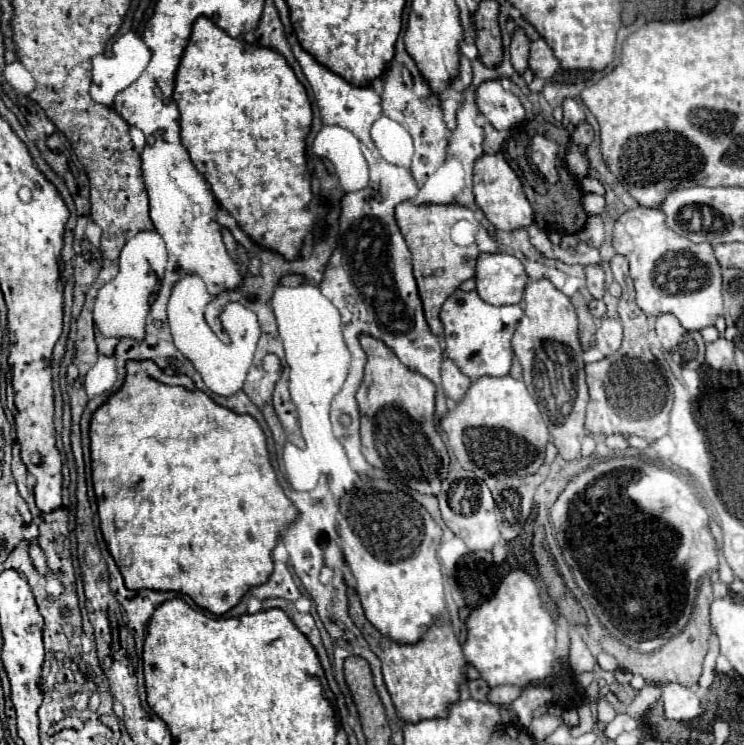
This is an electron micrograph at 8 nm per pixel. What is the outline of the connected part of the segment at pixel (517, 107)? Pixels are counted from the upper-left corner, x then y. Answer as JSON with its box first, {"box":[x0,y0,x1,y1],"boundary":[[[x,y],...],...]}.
{"box":[475,80,525,130],"boundary":[[[489,80],[477,86],[475,104],[479,112],[493,124],[497,130],[513,128],[515,124],[525,120],[525,110],[519,98],[505,90],[499,80]]]}

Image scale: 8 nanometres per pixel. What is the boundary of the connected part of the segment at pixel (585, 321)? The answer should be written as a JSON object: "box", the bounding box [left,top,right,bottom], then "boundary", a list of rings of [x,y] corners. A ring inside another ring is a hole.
{"box":[571,292,597,350],"boundary":[[[575,292],[571,296],[571,302],[573,302],[577,318],[579,318],[579,342],[581,342],[581,348],[589,350],[595,344],[593,336],[595,336],[595,330],[597,330],[597,320],[591,316],[591,312],[587,308],[587,302],[583,300],[583,296],[579,292]]]}

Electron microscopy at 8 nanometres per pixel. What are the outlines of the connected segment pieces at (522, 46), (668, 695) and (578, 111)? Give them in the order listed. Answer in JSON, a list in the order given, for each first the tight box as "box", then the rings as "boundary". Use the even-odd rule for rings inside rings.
[{"box":[511,30,529,74],"boundary":[[[517,30],[513,34],[511,40],[511,64],[515,68],[517,74],[523,74],[527,70],[527,56],[529,56],[529,40],[525,38],[525,34],[521,30]]]},{"box":[659,684,701,722],"boundary":[[[661,684],[659,688],[667,718],[687,722],[701,714],[701,702],[693,690],[683,688],[679,684]]]},{"box":[563,98,585,134],"boundary":[[[567,98],[563,102],[563,128],[573,134],[573,130],[585,120],[585,112],[581,108],[581,104],[573,98]]]}]

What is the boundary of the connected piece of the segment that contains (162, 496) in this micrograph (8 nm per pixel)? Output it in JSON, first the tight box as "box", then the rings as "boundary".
{"box":[91,360,297,616],"boundary":[[[129,360],[127,362],[127,376],[123,386],[103,404],[97,408],[91,420],[91,478],[97,496],[100,530],[109,546],[109,552],[119,566],[125,586],[129,590],[173,590],[189,596],[199,608],[209,610],[217,616],[229,612],[251,586],[259,586],[269,578],[273,572],[271,550],[281,534],[295,518],[297,510],[291,500],[283,494],[283,488],[277,482],[273,466],[269,462],[267,442],[261,426],[249,414],[235,414],[223,406],[217,406],[205,392],[197,390],[195,382],[185,374],[165,374],[155,362],[151,360]]]}

